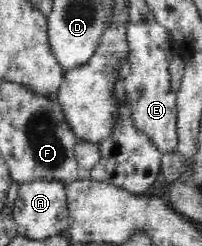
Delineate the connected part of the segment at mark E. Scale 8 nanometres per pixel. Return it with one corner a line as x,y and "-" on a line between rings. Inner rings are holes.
150,17
150,25
130,23
127,30
127,42
132,73
126,79
126,90
130,92
130,98
132,98
130,104
135,111
134,122
138,128
146,130
156,140
162,152
176,152
180,141
177,94
171,88
168,58
172,49
176,50
177,47
153,17

